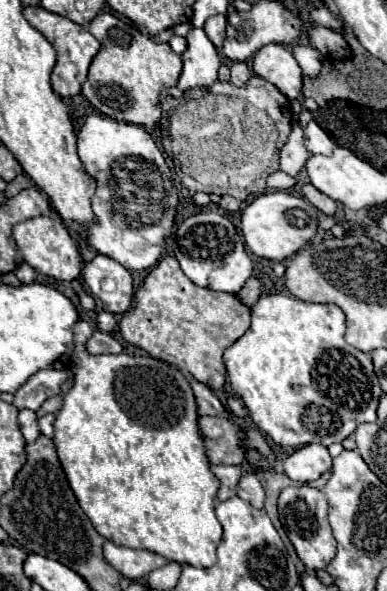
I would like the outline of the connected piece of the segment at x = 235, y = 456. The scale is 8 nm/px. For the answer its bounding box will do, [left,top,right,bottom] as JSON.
[197,416,245,464]

